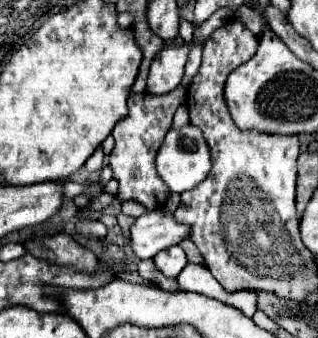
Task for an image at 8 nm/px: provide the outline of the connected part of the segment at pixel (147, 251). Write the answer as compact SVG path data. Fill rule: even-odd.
M155 209L131 225L131 249L139 259L151 259L159 251L189 237L189 227L177 223L169 211Z

